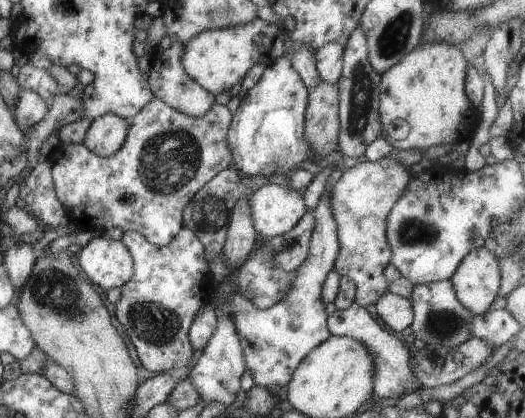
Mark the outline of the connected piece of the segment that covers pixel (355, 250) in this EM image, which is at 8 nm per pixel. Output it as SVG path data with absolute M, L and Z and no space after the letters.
M393 154L380 160L363 160L348 168L330 190L330 207L340 243L334 268L341 277L354 281L355 302L368 307L388 292L389 281L383 273L392 255L386 235L387 216L406 190L412 172L406 165L400 165Z

